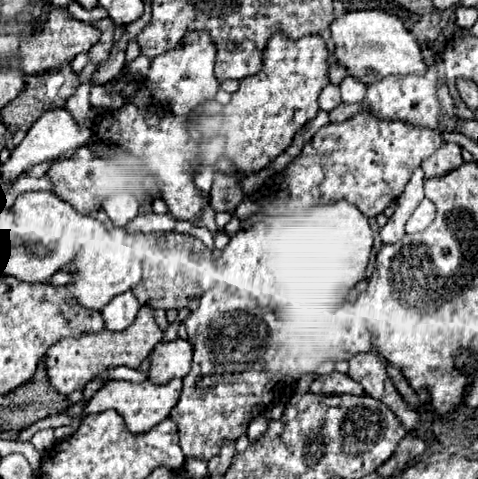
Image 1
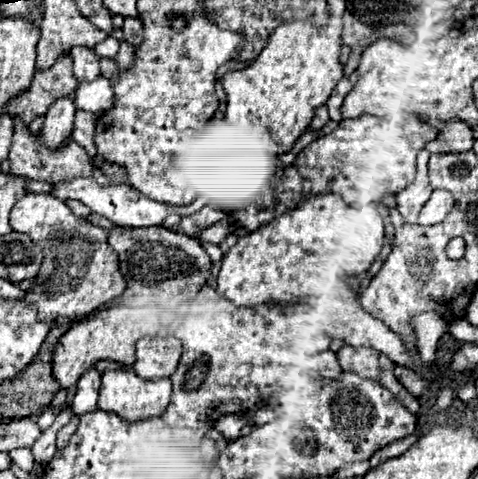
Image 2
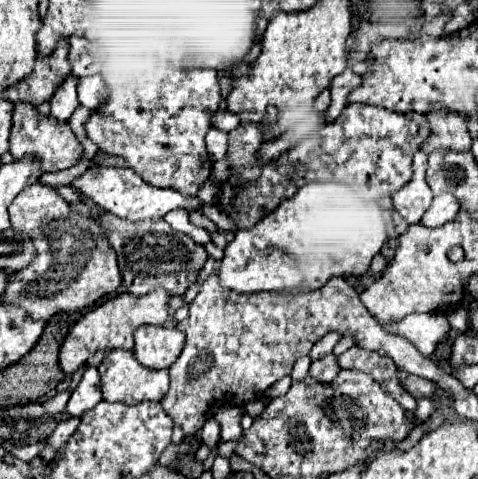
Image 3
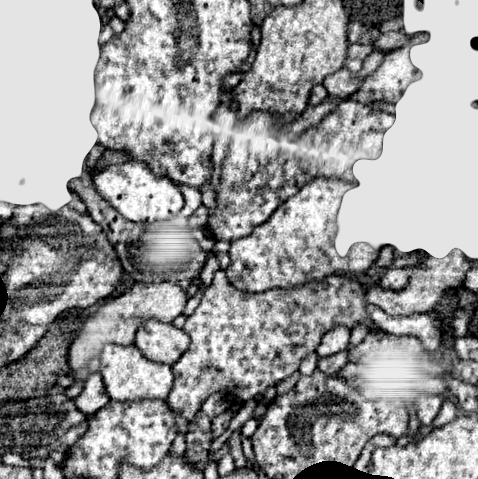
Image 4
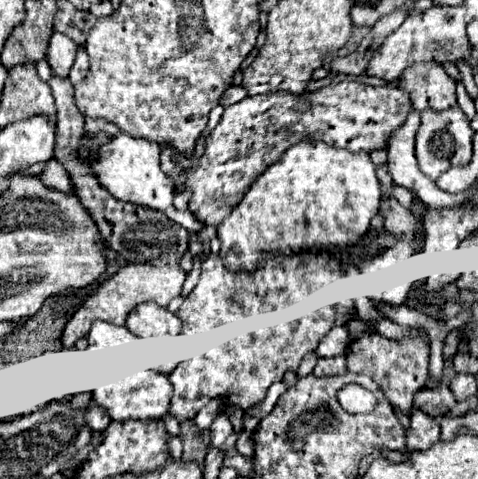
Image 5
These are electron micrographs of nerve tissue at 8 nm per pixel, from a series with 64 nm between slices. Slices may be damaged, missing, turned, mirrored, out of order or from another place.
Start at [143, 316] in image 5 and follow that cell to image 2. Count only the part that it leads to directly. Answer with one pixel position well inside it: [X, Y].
[155, 357]

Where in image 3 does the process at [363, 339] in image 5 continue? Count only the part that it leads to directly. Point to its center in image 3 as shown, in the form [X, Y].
[381, 368]

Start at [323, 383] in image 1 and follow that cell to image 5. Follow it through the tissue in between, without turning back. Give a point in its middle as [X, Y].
[325, 367]

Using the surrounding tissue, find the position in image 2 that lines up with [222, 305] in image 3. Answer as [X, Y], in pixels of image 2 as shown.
[220, 311]

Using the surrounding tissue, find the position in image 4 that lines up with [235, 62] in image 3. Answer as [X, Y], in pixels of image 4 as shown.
[230, 61]

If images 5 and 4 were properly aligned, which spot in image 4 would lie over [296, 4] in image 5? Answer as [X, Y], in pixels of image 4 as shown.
[293, 12]

